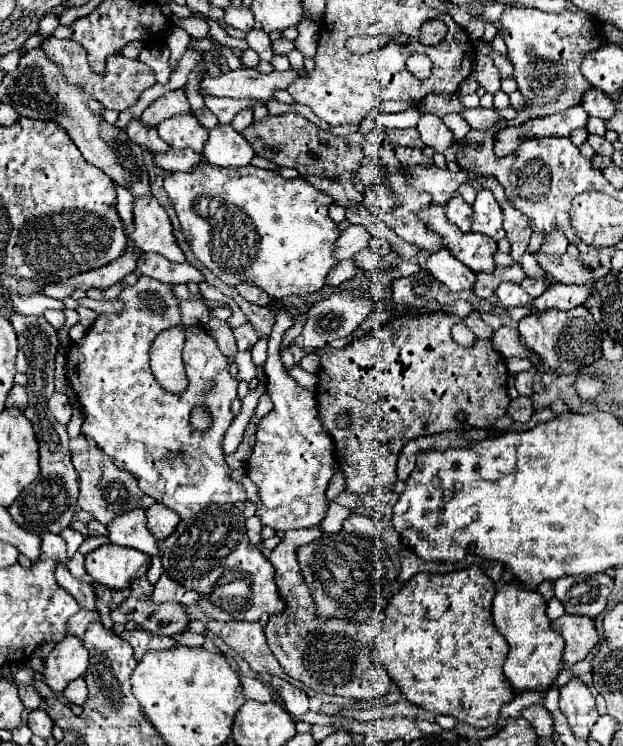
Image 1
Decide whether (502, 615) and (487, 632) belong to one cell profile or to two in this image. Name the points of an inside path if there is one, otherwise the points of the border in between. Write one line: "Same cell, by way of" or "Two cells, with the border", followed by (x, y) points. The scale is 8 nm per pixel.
Two cells, with the border (498, 588), (492, 602), (492, 618), (495, 627), (505, 636), (509, 644), (509, 654), (503, 665), (503, 673), (507, 677), (508, 682), (511, 682)

